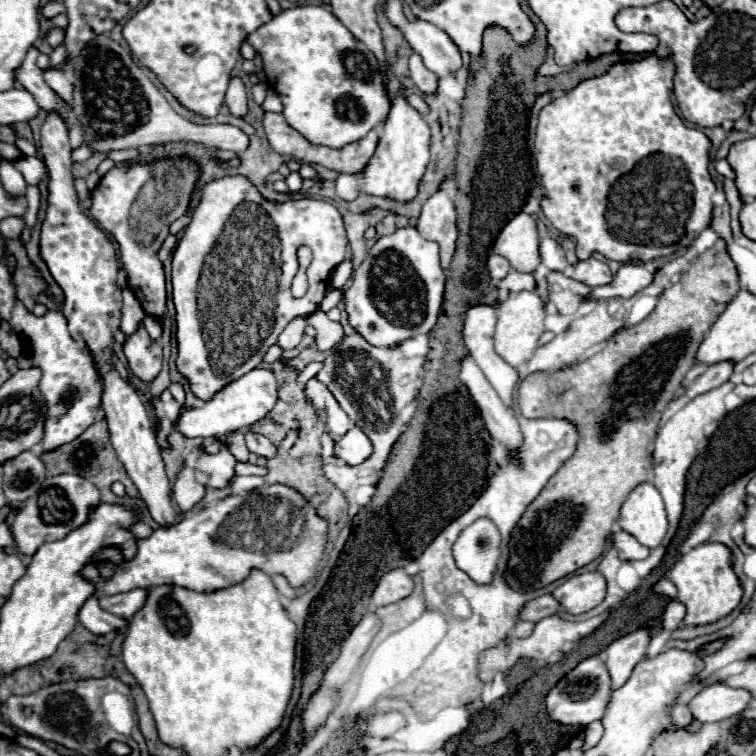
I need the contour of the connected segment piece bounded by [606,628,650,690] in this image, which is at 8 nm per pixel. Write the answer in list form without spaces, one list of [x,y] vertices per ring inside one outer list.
[[[642,628],[642,630],[630,632],[624,638],[614,640],[606,648],[606,652],[608,652],[608,672],[610,672],[610,678],[612,678],[612,690],[626,684],[634,666],[644,660],[648,642],[650,642],[648,630]]]

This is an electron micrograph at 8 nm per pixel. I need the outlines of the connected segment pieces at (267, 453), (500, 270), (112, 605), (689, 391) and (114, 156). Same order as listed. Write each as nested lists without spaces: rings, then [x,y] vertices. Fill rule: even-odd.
[[[246,430],[246,446],[248,446],[250,452],[254,452],[258,456],[264,456],[264,458],[272,458],[276,454],[274,444],[266,436],[262,436],[258,432],[252,432],[252,430]]]
[[[490,254],[490,256],[488,256],[488,260],[486,260],[486,266],[488,266],[490,278],[492,278],[494,282],[502,280],[502,278],[512,270],[512,268],[510,268],[510,262],[508,262],[506,258],[498,256],[498,254]]]
[[[142,588],[122,592],[122,594],[114,594],[114,596],[100,596],[98,598],[100,606],[106,612],[116,614],[116,616],[120,616],[124,620],[130,620],[134,616],[134,612],[138,612],[142,608],[144,600],[146,600],[146,590],[142,590]]]
[[[722,362],[722,364],[708,366],[708,370],[700,378],[696,378],[692,384],[688,384],[684,388],[682,396],[692,400],[692,398],[696,398],[696,396],[700,396],[700,394],[704,394],[704,392],[708,392],[712,388],[718,388],[720,384],[724,384],[730,378],[732,366],[734,366],[732,362]]]
[[[120,150],[120,152],[110,152],[108,158],[114,160],[114,164],[126,164],[130,160],[134,160],[140,154],[140,150]]]

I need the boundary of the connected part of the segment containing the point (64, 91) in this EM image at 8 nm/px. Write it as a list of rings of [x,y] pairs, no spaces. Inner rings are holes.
[[[48,68],[48,70],[44,70],[44,82],[46,82],[56,94],[60,94],[66,102],[72,104],[72,82],[68,80],[68,74],[64,74],[62,70]]]

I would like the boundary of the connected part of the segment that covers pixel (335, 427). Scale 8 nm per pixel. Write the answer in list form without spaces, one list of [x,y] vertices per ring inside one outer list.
[[[316,378],[308,380],[304,392],[306,400],[310,400],[312,408],[318,412],[320,420],[328,426],[328,432],[334,438],[342,438],[354,426],[354,422],[346,416],[346,412],[340,408],[340,404],[334,400],[330,390],[322,382],[318,382]]]

